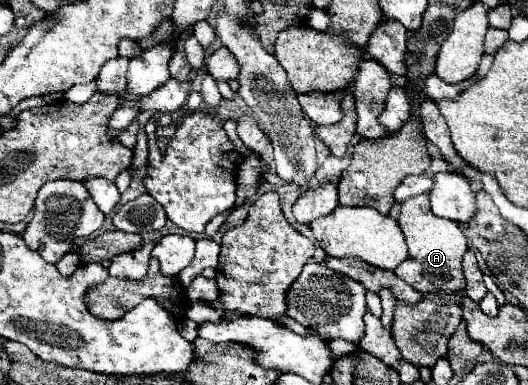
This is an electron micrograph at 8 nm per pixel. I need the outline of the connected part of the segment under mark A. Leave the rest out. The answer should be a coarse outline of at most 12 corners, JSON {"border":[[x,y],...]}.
{"border":[[429,196],[401,202],[409,254],[395,272],[419,292],[465,288],[467,240],[431,212]]}

